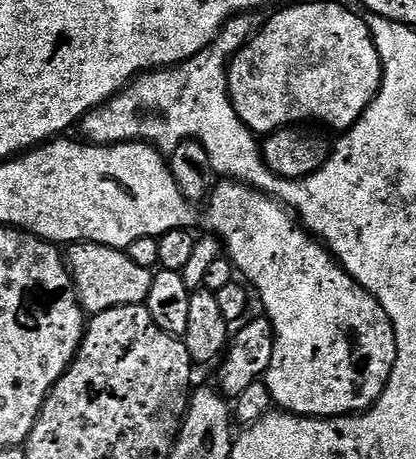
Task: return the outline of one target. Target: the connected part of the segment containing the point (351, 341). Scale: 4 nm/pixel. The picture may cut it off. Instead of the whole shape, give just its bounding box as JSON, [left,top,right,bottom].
[204,179,396,417]

